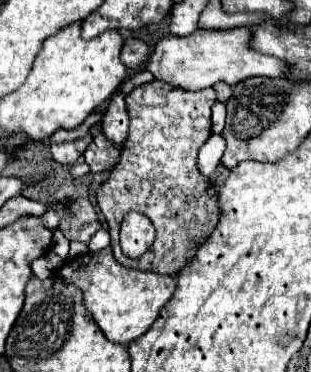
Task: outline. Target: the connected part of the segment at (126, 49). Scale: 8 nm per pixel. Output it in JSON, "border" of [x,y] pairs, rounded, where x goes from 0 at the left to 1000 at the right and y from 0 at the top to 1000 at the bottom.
{"border":[[[434,99],[408,105],[402,121],[395,121],[395,137],[389,137],[389,153],[395,153],[395,169],[428,185],[428,191],[447,191],[466,180],[473,169],[473,153],[479,153],[479,126],[466,110],[447,110]]]}

